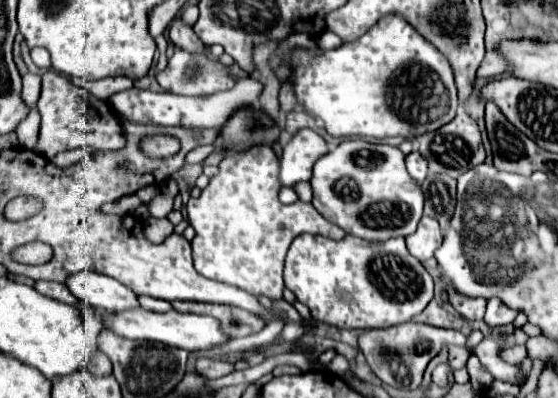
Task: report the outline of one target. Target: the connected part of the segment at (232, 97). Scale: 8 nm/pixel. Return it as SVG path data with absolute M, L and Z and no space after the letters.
M252 76L240 78L232 90L218 92L204 98L192 98L192 96L178 96L172 92L150 92L150 90L138 90L130 88L124 92L118 92L110 98L112 106L116 106L118 112L122 112L124 118L132 122L150 122L150 124L166 124L166 126L186 126L186 128L212 128L222 126L230 114L234 114L234 106L242 106L242 102L256 102L264 90L264 84Z

